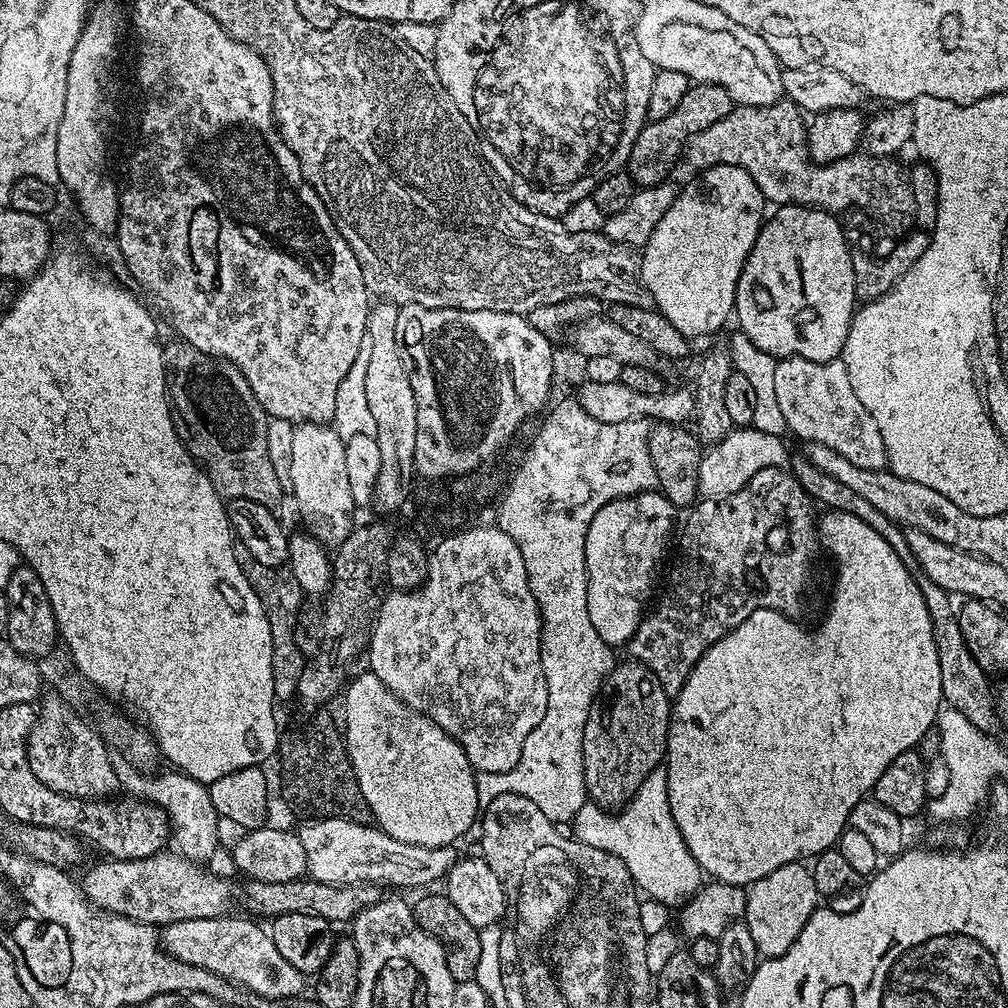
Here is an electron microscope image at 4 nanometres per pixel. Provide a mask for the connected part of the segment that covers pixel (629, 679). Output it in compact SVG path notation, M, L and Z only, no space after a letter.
M629 659L627 663L617 663L612 673L605 678L600 695L594 698L590 706L586 730L582 734L584 781L588 800L609 810L623 808L634 798L634 794L652 771L665 763L668 750L668 721L672 718L670 693L660 684L658 677L639 660Z

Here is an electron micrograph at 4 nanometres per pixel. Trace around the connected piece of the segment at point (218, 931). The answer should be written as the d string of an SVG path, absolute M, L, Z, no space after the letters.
M225 914L214 918L194 918L167 925L162 932L162 947L168 955L176 960L186 962L190 966L202 966L223 980L230 980L241 989L253 992L256 996L266 996L270 1000L284 1000L287 996L296 996L304 988L306 977L304 973L294 970L282 954L278 954L278 946L274 946L271 935L264 932L252 920L243 920L240 916Z

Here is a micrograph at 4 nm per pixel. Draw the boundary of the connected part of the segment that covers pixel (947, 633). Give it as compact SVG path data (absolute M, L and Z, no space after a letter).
M920 574L916 576L918 590L922 590L922 598L926 602L926 610L930 614L930 622L934 630L934 642L938 650L938 662L940 663L940 690L943 699L953 708L957 708L962 714L966 714L966 720L978 730L989 734L995 733L998 725L998 708L995 703L988 701L988 680L986 669L976 661L974 654L966 646L966 638L962 638L962 626L958 626L957 605L953 597L942 586L930 582Z

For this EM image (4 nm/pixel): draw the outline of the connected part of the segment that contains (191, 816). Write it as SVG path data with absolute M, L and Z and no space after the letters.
M113 759L112 765L120 783L126 789L129 788L133 797L147 800L149 804L157 804L166 815L170 825L170 836L178 849L179 855L187 860L193 860L196 864L207 865L208 859L221 847L218 838L218 822L214 802L210 802L208 785L198 782L187 776L185 772L167 770L157 776L139 776L132 772L133 765L127 759Z

